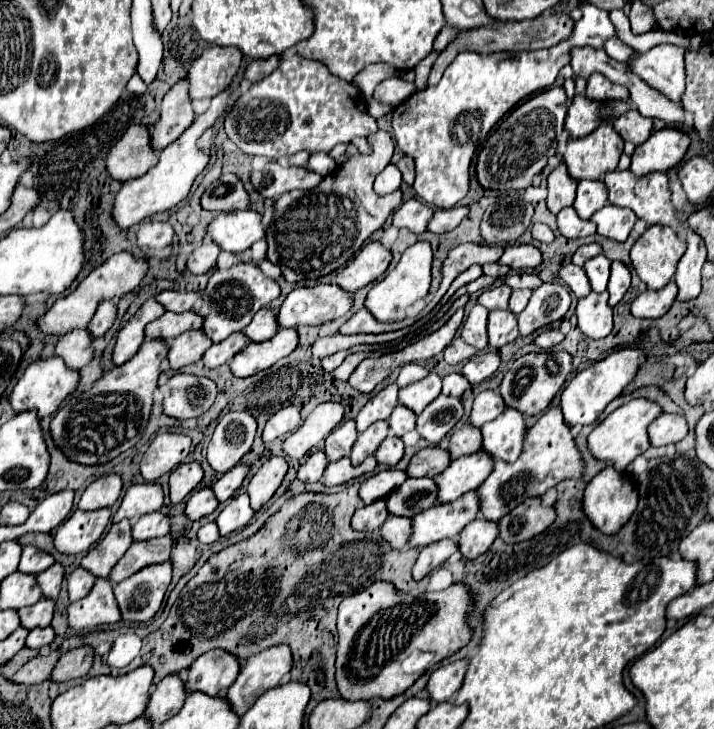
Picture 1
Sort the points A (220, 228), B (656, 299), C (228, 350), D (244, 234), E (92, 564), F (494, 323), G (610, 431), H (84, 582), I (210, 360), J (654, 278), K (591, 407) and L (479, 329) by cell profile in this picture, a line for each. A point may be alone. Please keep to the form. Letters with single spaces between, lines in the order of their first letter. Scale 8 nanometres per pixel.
A D
B
C I
E
F
G
H
J
K
L

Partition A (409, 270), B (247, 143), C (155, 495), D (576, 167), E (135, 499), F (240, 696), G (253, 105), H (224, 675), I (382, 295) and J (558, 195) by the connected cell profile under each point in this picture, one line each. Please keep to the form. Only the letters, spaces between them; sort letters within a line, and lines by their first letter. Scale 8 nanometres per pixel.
A I
B G
C E
D
F
H
J

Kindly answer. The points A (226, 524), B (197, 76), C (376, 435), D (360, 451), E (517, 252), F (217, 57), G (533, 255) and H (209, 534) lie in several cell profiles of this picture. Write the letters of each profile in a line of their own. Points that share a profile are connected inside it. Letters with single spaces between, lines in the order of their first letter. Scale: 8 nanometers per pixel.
A
B F
C D
E G
H

